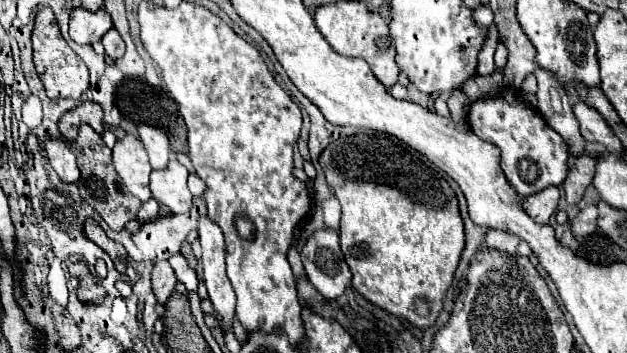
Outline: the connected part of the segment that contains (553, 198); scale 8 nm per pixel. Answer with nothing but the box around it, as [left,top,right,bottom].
[523,186,559,224]

